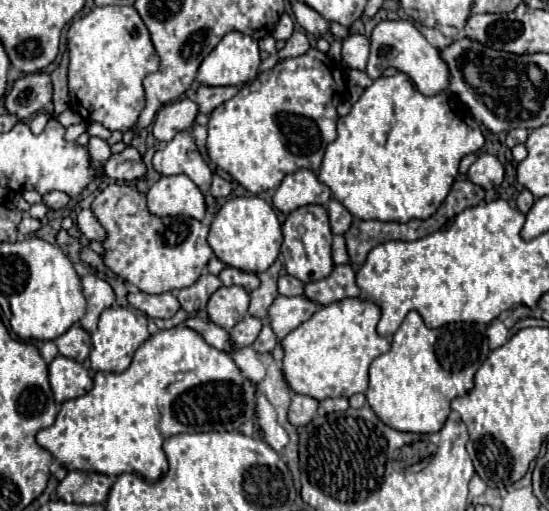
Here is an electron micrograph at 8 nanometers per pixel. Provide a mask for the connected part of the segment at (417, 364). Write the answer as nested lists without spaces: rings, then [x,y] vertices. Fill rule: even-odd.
[[[408,312],[392,338],[390,352],[370,364],[366,400],[374,414],[400,432],[438,432],[450,414],[450,402],[472,388],[476,370],[488,358],[490,348],[484,332],[484,324],[426,328],[418,312]]]

